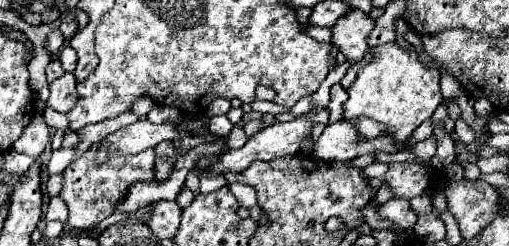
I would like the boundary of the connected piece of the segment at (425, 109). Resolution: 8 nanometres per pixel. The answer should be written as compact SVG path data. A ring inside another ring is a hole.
M390 42L374 48L372 62L358 72L348 88L348 100L342 106L342 120L350 124L360 122L362 118L382 122L386 128L384 136L392 138L394 144L402 144L422 122L430 120L440 102L440 72L424 66L418 60L416 50L402 50L396 42Z

